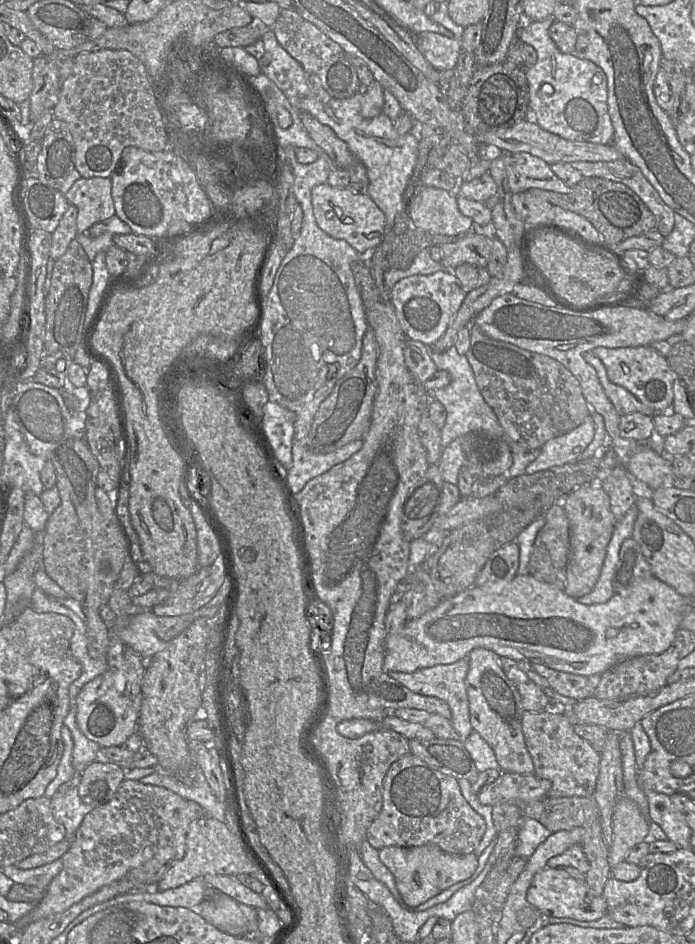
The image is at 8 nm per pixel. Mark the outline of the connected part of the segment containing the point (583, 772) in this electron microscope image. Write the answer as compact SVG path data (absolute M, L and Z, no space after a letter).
M549 708L542 712L524 710L522 730L525 744L533 761L534 774L551 782L549 796L590 797L595 792L601 754L575 733L564 709Z

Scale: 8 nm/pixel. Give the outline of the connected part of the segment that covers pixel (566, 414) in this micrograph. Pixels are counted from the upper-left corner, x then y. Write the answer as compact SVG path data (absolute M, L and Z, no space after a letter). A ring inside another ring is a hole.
M470 323L470 346L465 356L473 370L476 384L485 402L495 413L513 452L540 451L550 439L564 435L591 417L591 407L582 395L578 380L557 360L513 344L492 339Z

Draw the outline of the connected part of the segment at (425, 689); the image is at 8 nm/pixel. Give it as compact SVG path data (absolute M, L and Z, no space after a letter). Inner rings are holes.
M466 657L452 664L435 665L418 669L412 673L389 671L387 674L414 693L433 696L446 702L451 710L452 725L459 735L459 741L463 743L474 731L470 722L469 702L465 684L468 669L469 661Z

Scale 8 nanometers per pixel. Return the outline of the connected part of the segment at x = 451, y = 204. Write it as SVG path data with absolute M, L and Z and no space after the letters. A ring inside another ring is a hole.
M422 187L408 205L407 213L412 227L439 235L456 236L475 226L460 212L454 193L435 187Z

